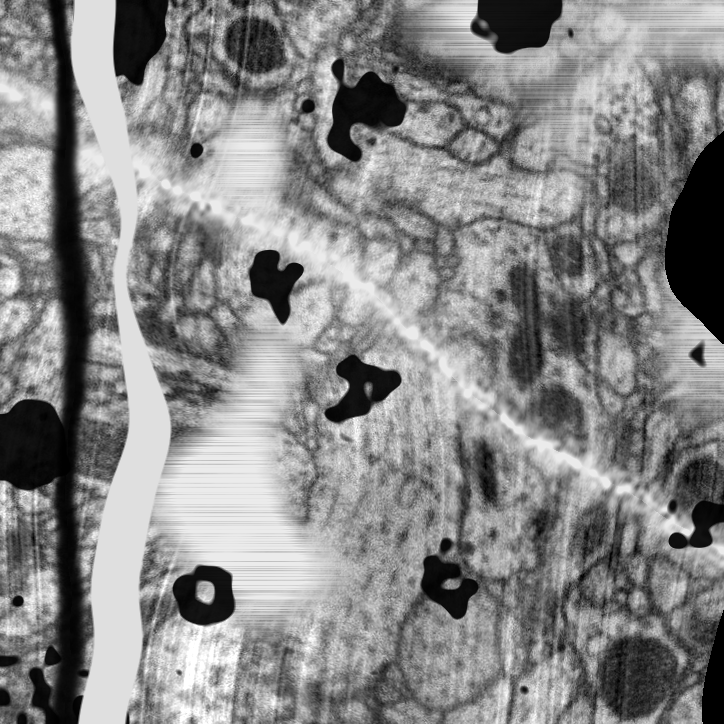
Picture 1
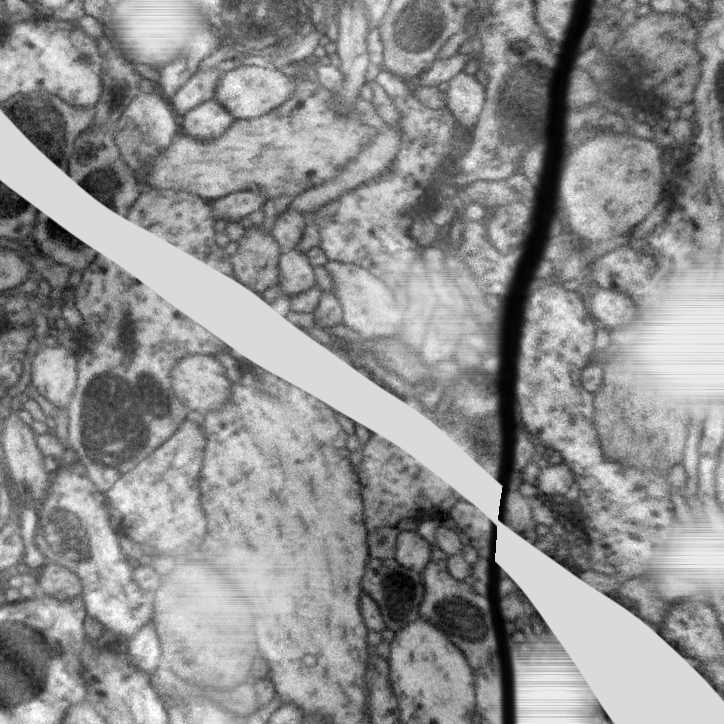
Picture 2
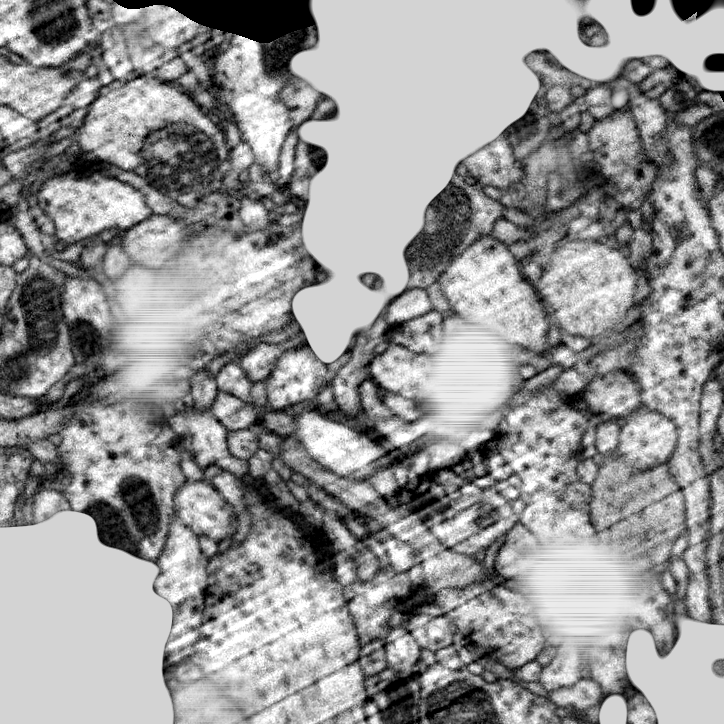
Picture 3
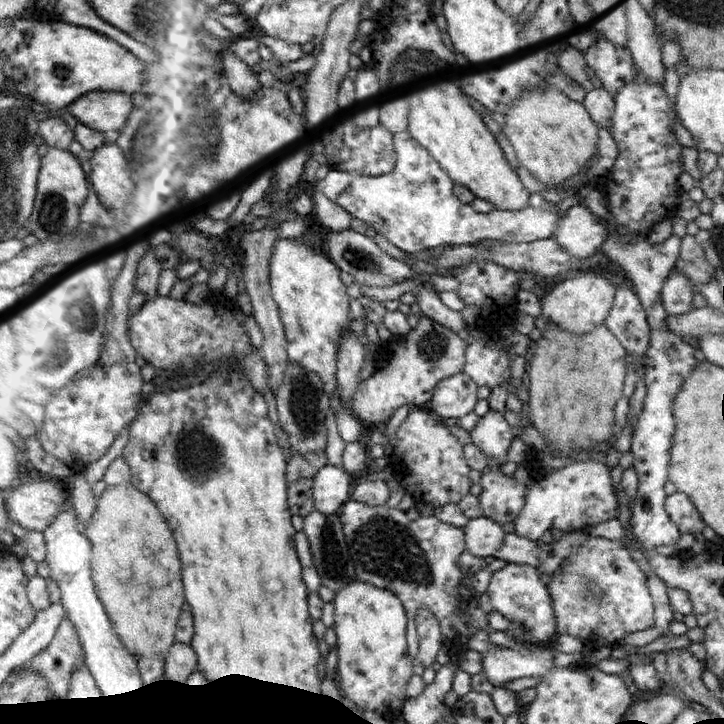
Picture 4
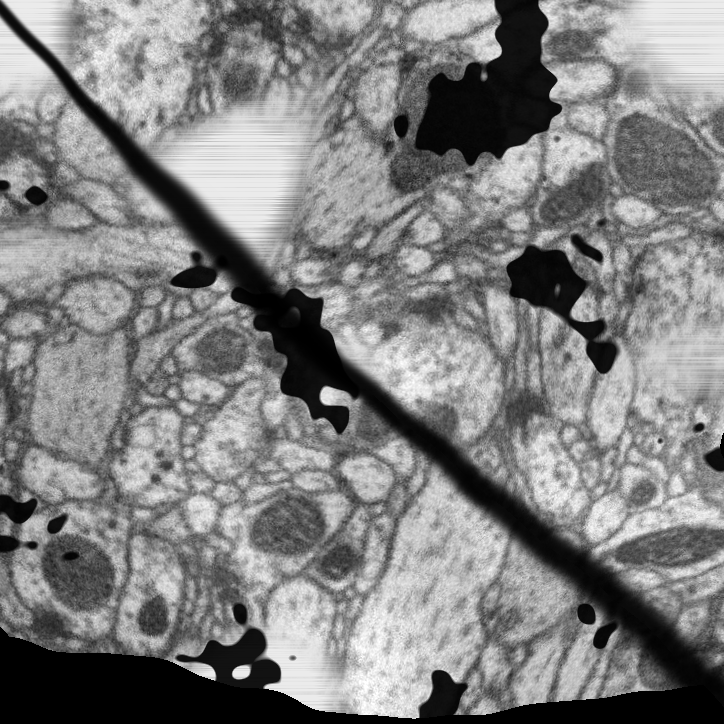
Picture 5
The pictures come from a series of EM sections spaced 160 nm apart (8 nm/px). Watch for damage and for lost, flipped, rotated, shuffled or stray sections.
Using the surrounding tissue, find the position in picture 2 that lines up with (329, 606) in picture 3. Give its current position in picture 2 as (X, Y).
(342, 500)

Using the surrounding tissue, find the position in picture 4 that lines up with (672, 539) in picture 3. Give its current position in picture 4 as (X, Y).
(607, 395)

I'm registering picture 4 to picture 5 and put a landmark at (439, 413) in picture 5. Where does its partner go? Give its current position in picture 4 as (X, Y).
(218, 379)

